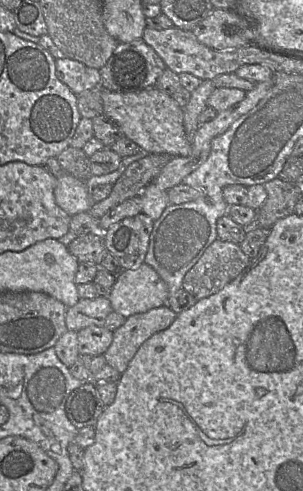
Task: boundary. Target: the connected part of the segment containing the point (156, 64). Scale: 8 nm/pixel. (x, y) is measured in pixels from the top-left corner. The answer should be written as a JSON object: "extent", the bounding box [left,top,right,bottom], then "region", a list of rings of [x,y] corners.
{"extent":[99,39,166,93],"region":[[[143,39],[128,43],[118,43],[111,57],[99,69],[100,87],[118,93],[139,92],[154,87],[166,66],[157,53]]]}

